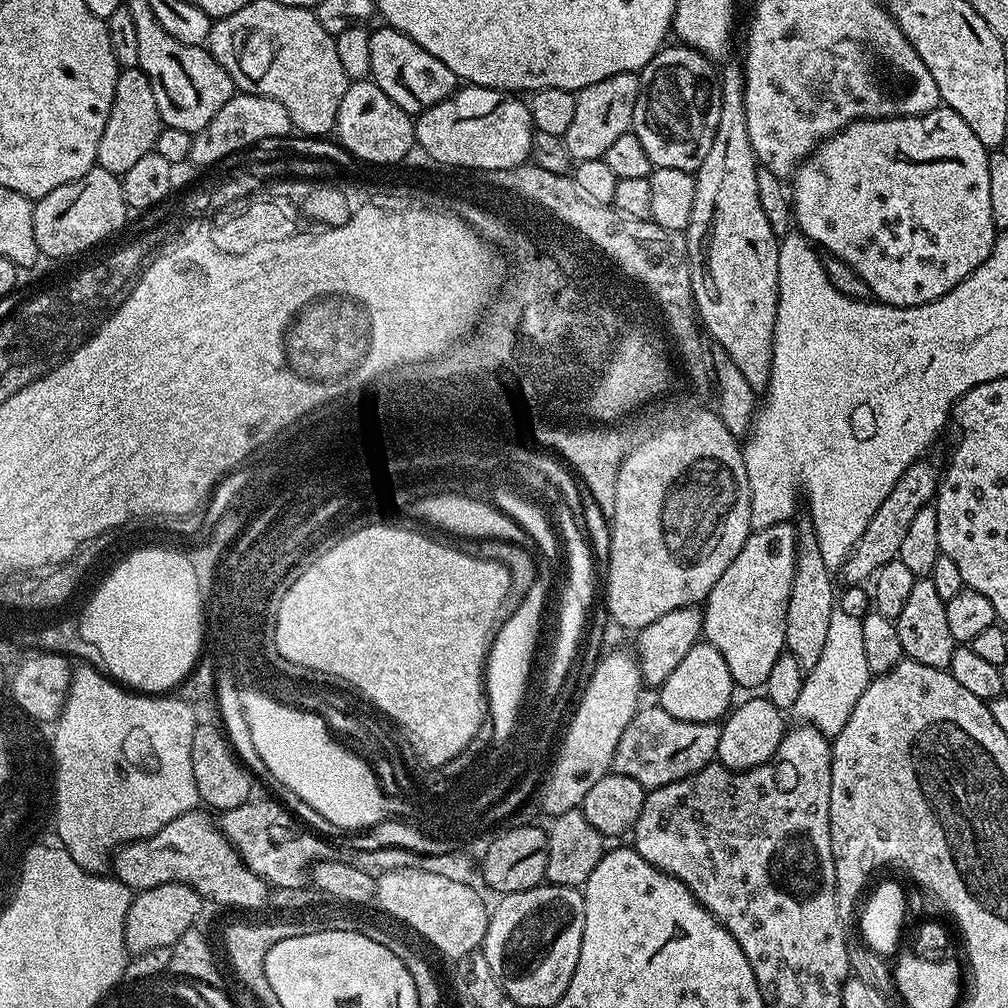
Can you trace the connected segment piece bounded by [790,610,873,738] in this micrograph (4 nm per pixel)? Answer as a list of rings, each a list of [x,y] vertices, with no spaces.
[[[833,610],[818,666],[814,666],[807,673],[802,690],[798,693],[798,702],[794,702],[790,709],[793,721],[817,728],[823,736],[829,738],[835,738],[842,726],[850,722],[850,713],[854,711],[858,698],[862,698],[868,681],[873,679],[872,672],[866,666],[860,622],[861,617]]]

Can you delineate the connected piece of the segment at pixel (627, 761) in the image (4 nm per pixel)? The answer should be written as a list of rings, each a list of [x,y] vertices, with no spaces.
[[[659,706],[641,707],[636,717],[622,730],[616,743],[611,771],[617,776],[634,778],[646,790],[661,788],[694,774],[716,760],[720,724],[713,722],[686,722],[666,714]]]

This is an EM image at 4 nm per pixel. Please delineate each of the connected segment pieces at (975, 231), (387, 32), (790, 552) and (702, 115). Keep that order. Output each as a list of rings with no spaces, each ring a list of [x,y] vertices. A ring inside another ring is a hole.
[[[941,106],[921,116],[895,116],[885,120],[856,120],[841,132],[835,132],[827,140],[816,145],[811,156],[797,167],[790,180],[790,203],[795,227],[799,235],[811,240],[817,249],[837,256],[846,267],[873,292],[879,303],[889,304],[895,308],[913,308],[934,302],[942,298],[954,286],[966,279],[986,258],[990,258],[992,247],[998,235],[994,218],[990,214],[990,166],[988,165],[989,149],[978,142],[978,137],[971,132],[970,126],[954,114],[954,110]]]
[[[380,26],[370,35],[370,70],[370,79],[378,85],[382,94],[410,114],[419,114],[430,106],[438,106],[438,102],[453,96],[458,87],[454,70],[450,70],[446,62],[438,62],[438,58],[434,58],[434,54],[426,54],[418,42],[387,26]]]
[[[785,522],[775,524],[774,526],[766,526],[765,528],[757,528],[751,536],[746,538],[746,546],[742,546],[742,550],[738,550],[738,558],[734,558],[734,562],[730,562],[730,566],[726,566],[722,578],[718,578],[718,582],[710,590],[707,600],[702,605],[702,636],[707,643],[714,646],[714,650],[718,650],[718,654],[722,654],[722,658],[726,658],[726,666],[730,666],[730,674],[732,675],[733,685],[744,688],[756,688],[752,690],[760,690],[767,685],[770,678],[770,670],[774,667],[774,662],[778,660],[785,651],[784,635],[786,634],[786,606],[790,600],[790,590],[794,582],[794,562],[796,561],[796,530],[791,523]]]
[[[679,42],[669,43],[646,62],[638,75],[638,102],[634,102],[634,118],[631,131],[635,132],[638,142],[650,154],[650,162],[656,168],[673,168],[695,173],[702,166],[702,158],[706,158],[710,150],[710,142],[714,142],[714,130],[718,126],[720,102],[718,96],[718,72],[711,59],[699,52],[697,48],[689,48]]]

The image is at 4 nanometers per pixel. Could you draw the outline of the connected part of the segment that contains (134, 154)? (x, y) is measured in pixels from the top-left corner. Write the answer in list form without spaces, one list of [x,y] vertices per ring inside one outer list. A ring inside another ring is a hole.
[[[125,68],[114,86],[114,102],[106,118],[106,130],[98,142],[96,164],[110,174],[123,177],[146,154],[150,154],[158,142],[162,125],[158,114],[158,102],[154,102],[154,86],[141,68]]]

